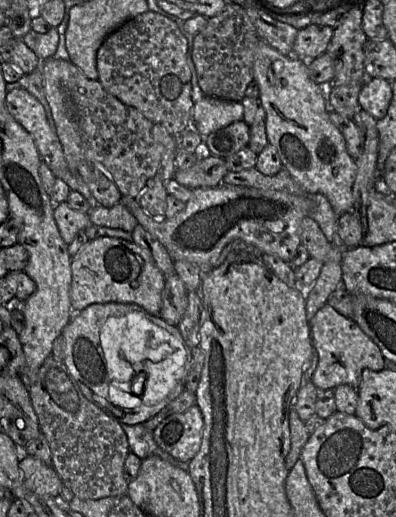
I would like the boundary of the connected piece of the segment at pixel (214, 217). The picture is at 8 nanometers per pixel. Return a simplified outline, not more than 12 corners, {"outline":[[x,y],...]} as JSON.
{"outline":[[193,189],[153,219],[126,207],[167,250],[209,273],[240,240],[290,263],[308,202],[283,191]]}

